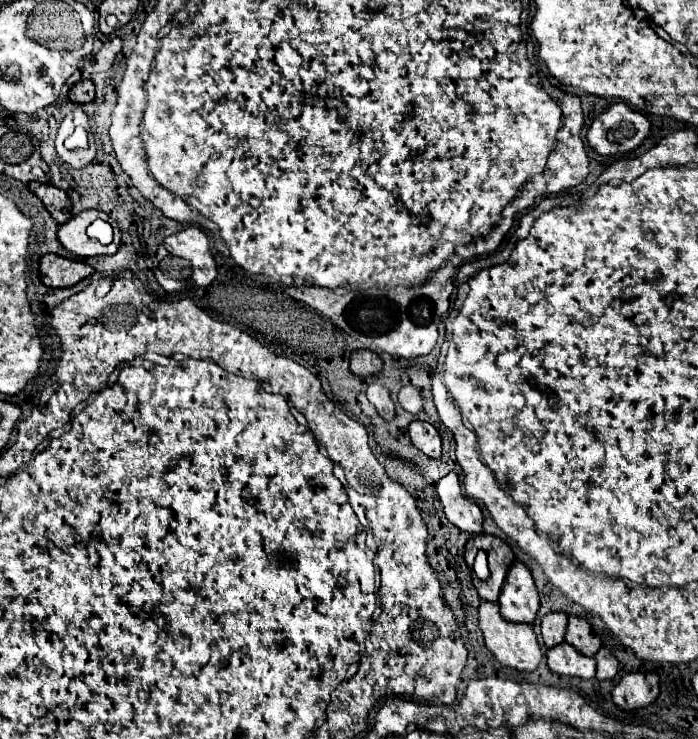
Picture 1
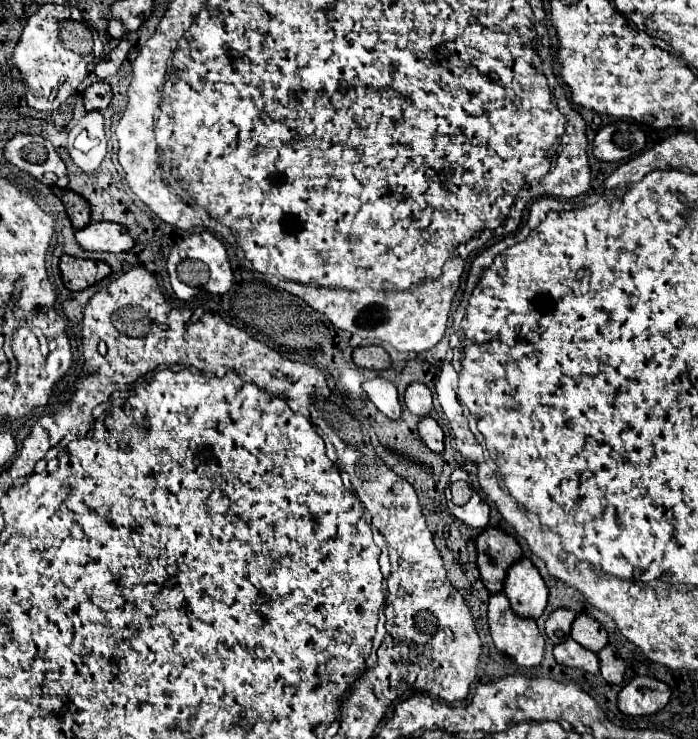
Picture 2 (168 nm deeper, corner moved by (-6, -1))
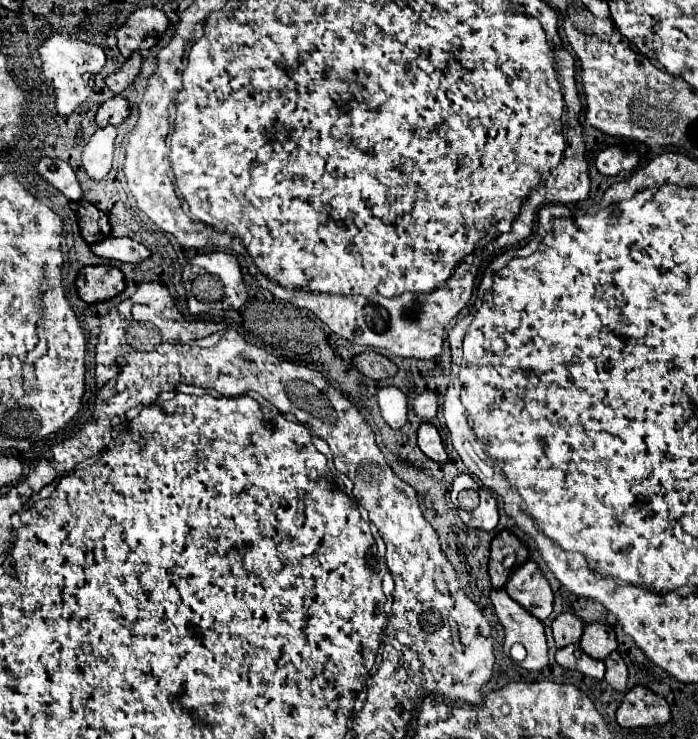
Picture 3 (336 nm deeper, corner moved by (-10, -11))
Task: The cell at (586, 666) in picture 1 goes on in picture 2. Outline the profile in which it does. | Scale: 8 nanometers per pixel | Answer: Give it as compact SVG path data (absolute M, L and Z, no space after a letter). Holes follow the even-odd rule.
M566 639L566 641L558 643L554 647L554 657L560 665L566 665L566 667L576 667L576 669L582 669L582 671L588 671L588 673L600 671L598 655L584 649L582 645L578 645L572 639Z

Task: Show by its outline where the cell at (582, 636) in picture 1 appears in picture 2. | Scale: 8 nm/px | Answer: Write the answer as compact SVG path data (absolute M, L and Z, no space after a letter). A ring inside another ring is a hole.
M578 615L576 621L572 623L572 633L570 637L580 643L582 647L598 653L606 643L608 643L608 635L606 629L592 617L588 615Z

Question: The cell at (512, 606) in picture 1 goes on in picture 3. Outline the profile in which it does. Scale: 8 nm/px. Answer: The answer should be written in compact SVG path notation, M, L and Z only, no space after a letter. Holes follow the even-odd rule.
M532 559L522 563L522 567L518 567L510 575L504 585L504 591L540 621L544 621L552 613L554 595L550 591L548 581Z

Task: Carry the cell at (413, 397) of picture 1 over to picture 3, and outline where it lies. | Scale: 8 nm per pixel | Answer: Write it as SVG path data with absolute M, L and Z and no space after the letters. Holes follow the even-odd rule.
M432 391L420 393L420 395L414 399L412 409L414 409L414 413L416 413L418 417L422 417L424 421L430 421L430 419L438 413L438 397L436 397L436 393L432 393Z

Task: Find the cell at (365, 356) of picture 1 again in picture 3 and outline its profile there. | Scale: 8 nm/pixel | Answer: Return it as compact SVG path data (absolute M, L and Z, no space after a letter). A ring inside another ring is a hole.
M366 351L366 353L356 355L354 367L370 379L388 379L388 377L396 375L396 365L388 357L374 353L374 351Z

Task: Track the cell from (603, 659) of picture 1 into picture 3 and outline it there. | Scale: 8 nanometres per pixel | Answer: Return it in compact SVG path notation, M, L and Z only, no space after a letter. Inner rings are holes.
M614 651L612 655L608 655L604 659L606 663L606 683L616 689L616 691L626 691L626 681L628 681L628 669L626 663L622 659L622 655L618 651Z

